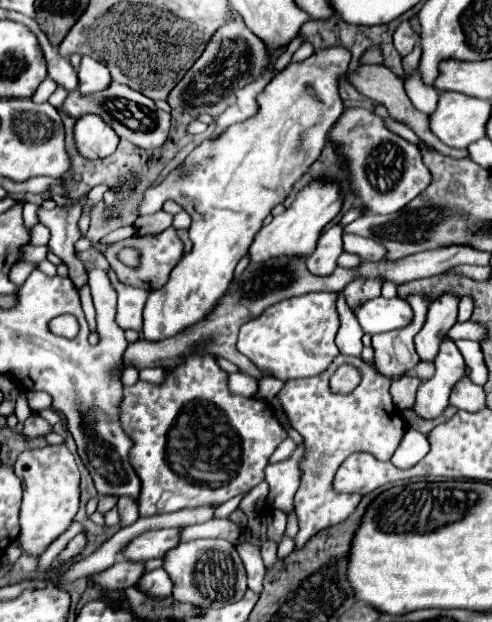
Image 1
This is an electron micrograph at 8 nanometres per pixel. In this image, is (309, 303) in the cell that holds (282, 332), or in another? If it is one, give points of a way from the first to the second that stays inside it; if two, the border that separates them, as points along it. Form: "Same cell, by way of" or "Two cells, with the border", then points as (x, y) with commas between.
Same cell, by way of (293, 316)

